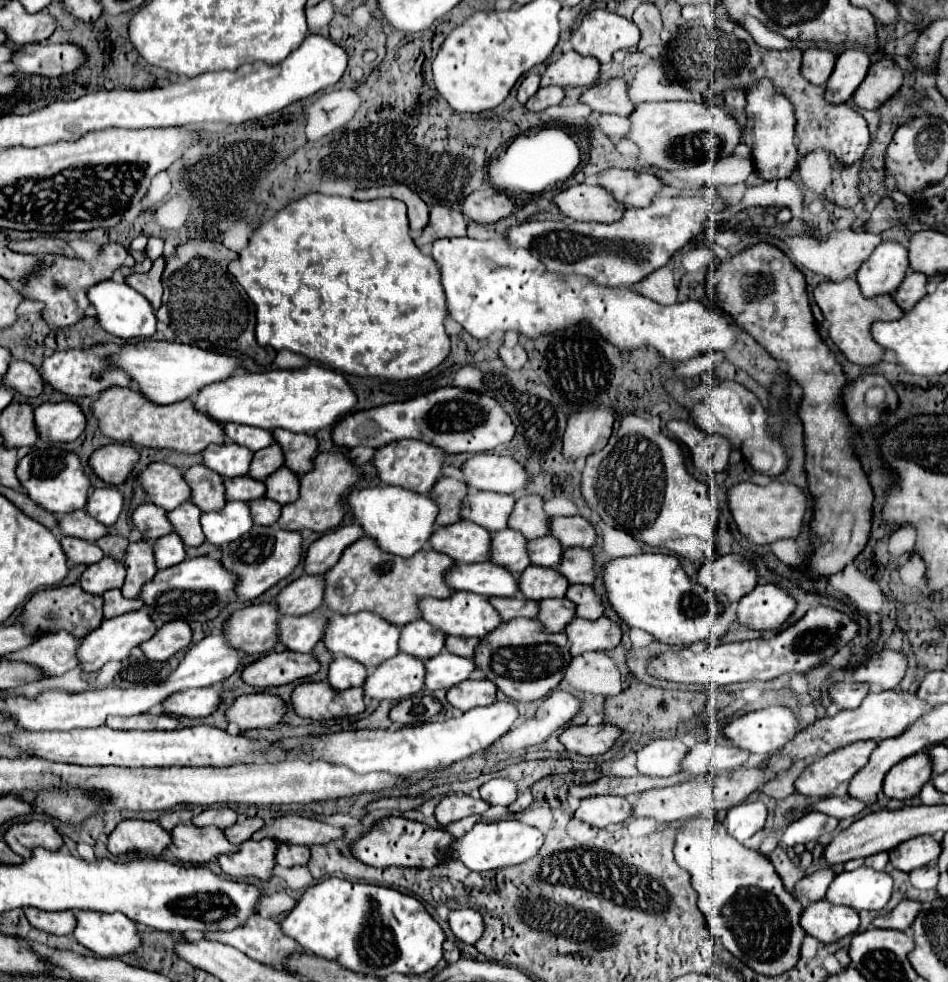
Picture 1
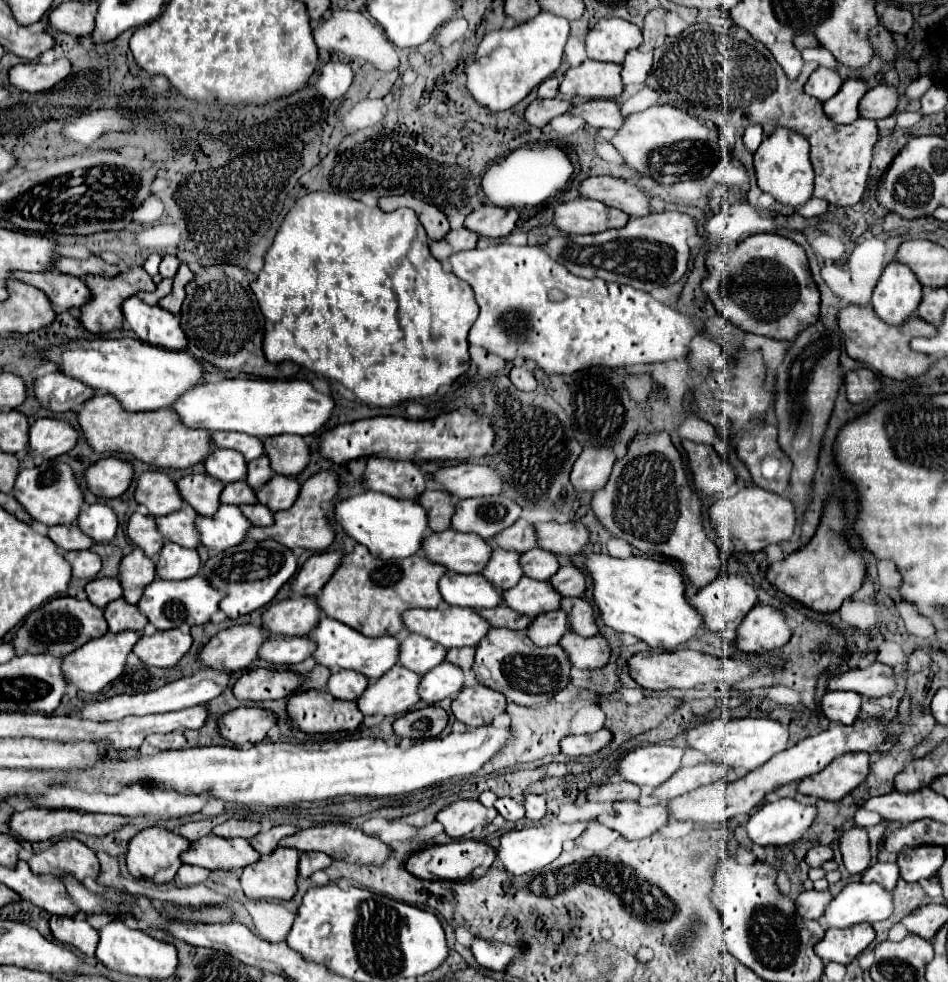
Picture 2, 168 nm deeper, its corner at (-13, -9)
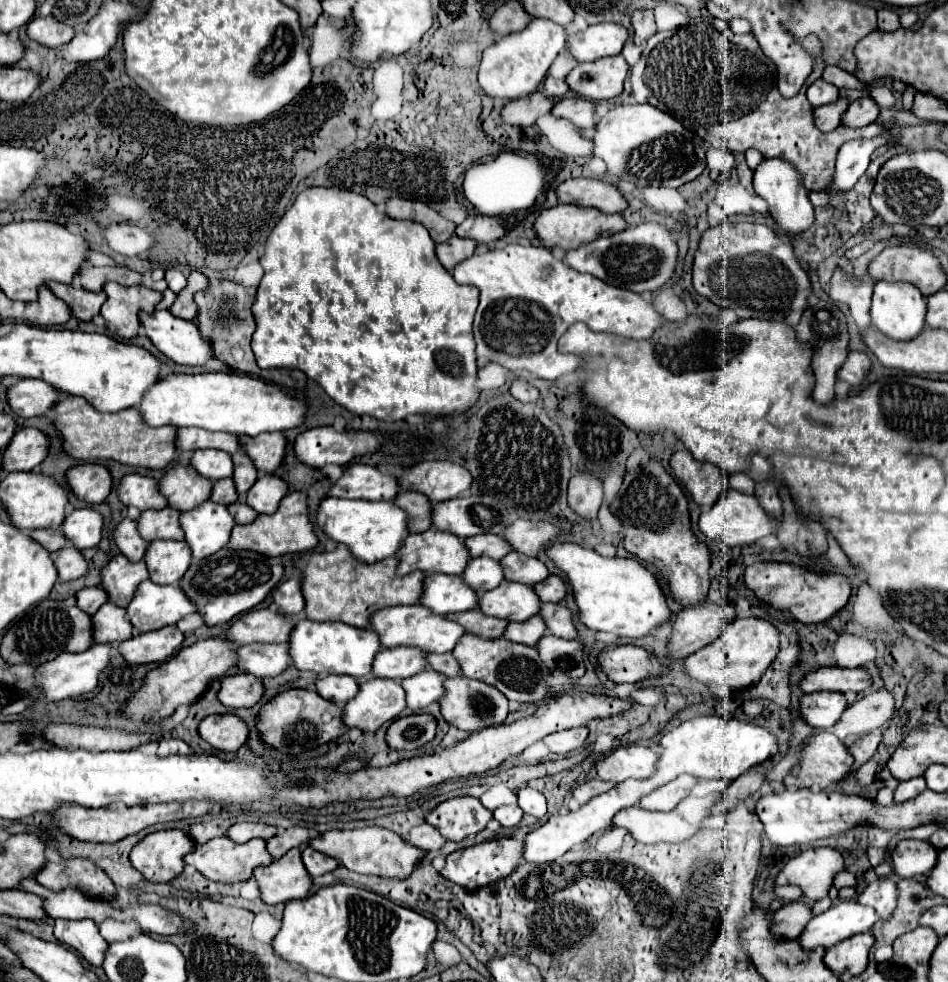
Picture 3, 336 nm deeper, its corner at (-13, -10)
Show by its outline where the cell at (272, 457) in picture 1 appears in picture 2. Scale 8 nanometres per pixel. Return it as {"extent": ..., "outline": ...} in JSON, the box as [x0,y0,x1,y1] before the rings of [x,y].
{"extent":[247,456,275,490],"outline":[[[261,456],[261,458],[251,460],[251,462],[247,464],[247,484],[249,484],[253,490],[263,488],[263,486],[271,480],[273,474],[275,474],[275,472],[271,470],[271,462],[267,462],[267,456]]]}

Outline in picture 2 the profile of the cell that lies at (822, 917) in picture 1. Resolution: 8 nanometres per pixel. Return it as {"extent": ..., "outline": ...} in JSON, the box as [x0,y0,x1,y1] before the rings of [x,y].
{"extent":[815,924,875,964],"outline":[[[859,924],[859,926],[847,926],[843,930],[827,928],[821,942],[815,944],[817,956],[821,956],[823,962],[841,962],[849,964],[857,954],[861,954],[871,942],[875,940],[873,926]]]}

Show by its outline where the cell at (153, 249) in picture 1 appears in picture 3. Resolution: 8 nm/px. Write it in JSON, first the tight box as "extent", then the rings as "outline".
{"extent":[165,267,187,293],"outline":[[[171,267],[171,269],[165,271],[165,281],[167,281],[167,285],[169,285],[169,289],[173,293],[179,293],[187,285],[187,277],[183,275],[183,271],[179,271],[175,267]]]}

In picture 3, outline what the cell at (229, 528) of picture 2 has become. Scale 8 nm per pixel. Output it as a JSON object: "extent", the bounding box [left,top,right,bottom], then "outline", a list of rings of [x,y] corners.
{"extent":[179,501,235,559],"outline":[[[203,501],[195,511],[181,513],[179,525],[185,531],[185,543],[189,545],[193,559],[203,559],[229,543],[235,521],[225,505]]]}

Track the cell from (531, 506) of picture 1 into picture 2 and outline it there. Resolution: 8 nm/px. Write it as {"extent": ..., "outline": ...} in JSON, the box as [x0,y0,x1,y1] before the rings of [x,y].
{"extent":[489,518,537,552],"outline":[[[519,518],[513,526],[505,528],[503,532],[499,532],[495,538],[489,540],[493,546],[505,548],[505,550],[517,550],[517,552],[527,552],[533,550],[537,546],[537,538],[535,538],[535,526],[529,524],[527,520]]]}

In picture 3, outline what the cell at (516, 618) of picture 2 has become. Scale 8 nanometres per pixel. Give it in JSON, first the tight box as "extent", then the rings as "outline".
{"extent":[447,609,507,639],"outline":[[[477,609],[471,611],[463,611],[463,613],[455,613],[455,615],[447,615],[447,619],[459,623],[465,633],[471,635],[479,635],[483,639],[497,639],[503,635],[507,621],[505,619],[497,619],[497,617],[487,617]]]}

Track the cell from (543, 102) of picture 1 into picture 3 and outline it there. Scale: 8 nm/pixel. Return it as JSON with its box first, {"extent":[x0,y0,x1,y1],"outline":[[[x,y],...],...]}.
{"extent":[501,93,553,127],"outline":[[[531,93],[527,97],[519,97],[515,101],[509,101],[501,109],[501,119],[509,125],[529,127],[541,115],[547,115],[551,111],[551,107],[553,107],[553,103],[547,97],[543,97],[541,93]]]}

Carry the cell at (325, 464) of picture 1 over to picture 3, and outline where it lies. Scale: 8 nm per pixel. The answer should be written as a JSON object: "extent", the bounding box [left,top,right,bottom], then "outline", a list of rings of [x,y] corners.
{"extent":[227,493,317,555],"outline":[[[287,493],[281,503],[279,509],[273,515],[257,515],[257,519],[249,525],[235,525],[231,531],[231,539],[227,543],[227,547],[231,549],[249,549],[261,555],[285,555],[285,553],[305,553],[311,551],[317,545],[317,535],[309,523],[307,517],[307,503],[305,503],[307,495],[305,493]]]}

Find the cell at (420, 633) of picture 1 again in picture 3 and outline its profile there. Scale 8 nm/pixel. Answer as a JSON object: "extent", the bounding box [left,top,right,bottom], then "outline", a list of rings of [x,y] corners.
{"extent":[373,647,427,681],"outline":[[[395,647],[395,649],[381,649],[373,661],[373,677],[381,679],[395,679],[401,681],[415,673],[427,669],[425,653],[415,647]]]}

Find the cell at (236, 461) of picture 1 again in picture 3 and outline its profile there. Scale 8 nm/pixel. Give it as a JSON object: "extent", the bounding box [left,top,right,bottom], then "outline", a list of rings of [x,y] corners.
{"extent":[191,449,233,481],"outline":[[[215,449],[195,451],[191,457],[191,465],[199,475],[211,481],[233,475],[233,461],[231,461],[231,455],[227,455],[225,451],[215,451]]]}

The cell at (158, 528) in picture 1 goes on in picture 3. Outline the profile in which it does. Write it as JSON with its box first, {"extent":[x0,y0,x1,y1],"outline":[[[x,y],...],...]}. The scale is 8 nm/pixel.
{"extent":[113,519,147,561],"outline":[[[123,519],[115,533],[113,533],[113,541],[117,545],[117,549],[129,559],[129,561],[141,561],[147,549],[147,543],[139,537],[137,533],[137,523],[131,519]]]}

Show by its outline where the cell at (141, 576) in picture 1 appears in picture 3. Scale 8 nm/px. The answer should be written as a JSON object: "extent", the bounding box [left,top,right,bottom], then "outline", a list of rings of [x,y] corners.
{"extent":[101,555,149,607],"outline":[[[115,555],[107,567],[101,569],[101,587],[107,591],[109,601],[117,603],[117,607],[127,607],[137,585],[145,579],[149,579],[145,561],[131,563],[123,555]]]}

